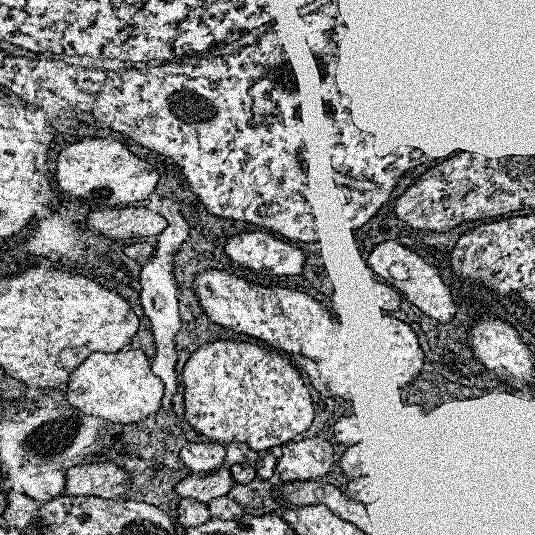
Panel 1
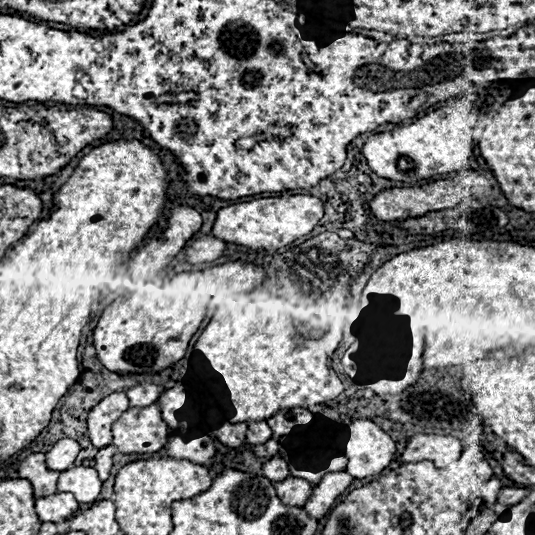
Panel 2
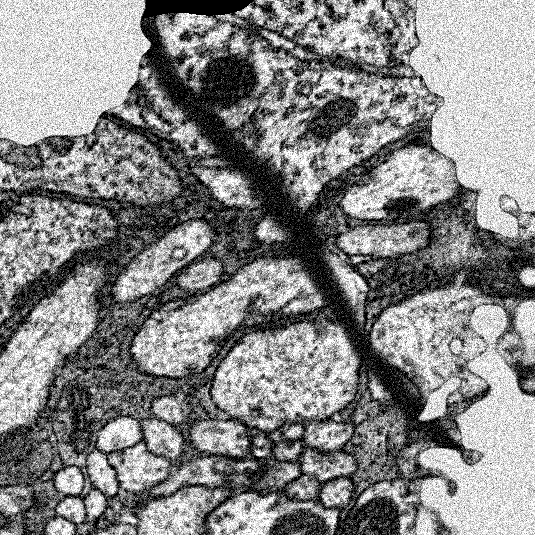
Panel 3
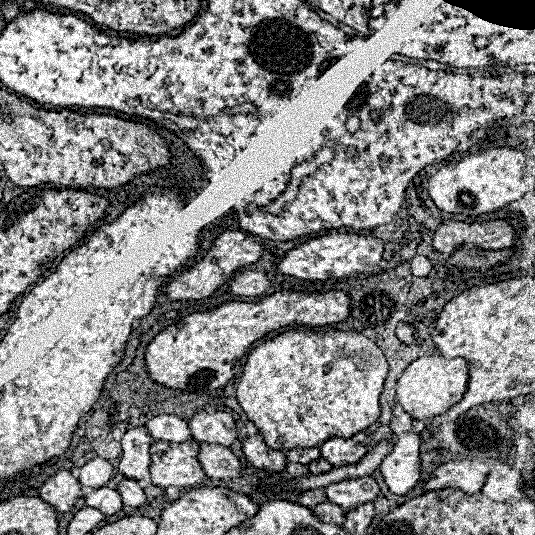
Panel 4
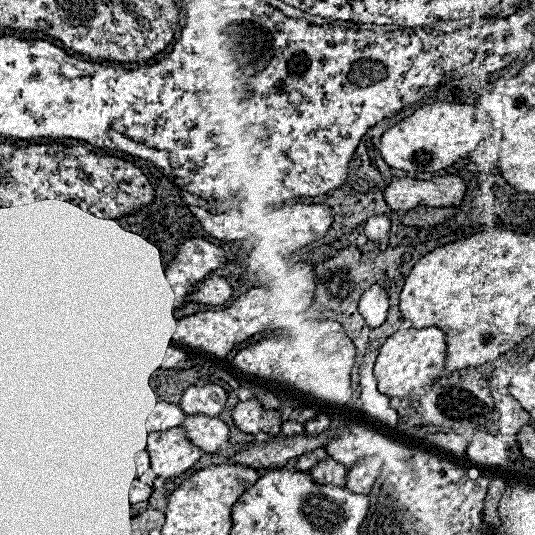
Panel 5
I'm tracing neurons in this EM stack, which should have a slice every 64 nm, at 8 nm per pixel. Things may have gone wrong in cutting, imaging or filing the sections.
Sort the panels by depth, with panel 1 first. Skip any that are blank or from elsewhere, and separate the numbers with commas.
1, 3, 5, 4, 2

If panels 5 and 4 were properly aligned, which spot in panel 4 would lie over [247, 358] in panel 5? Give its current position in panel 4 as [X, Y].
[271, 351]

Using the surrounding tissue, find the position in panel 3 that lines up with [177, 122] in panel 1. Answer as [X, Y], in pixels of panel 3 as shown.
[332, 136]

